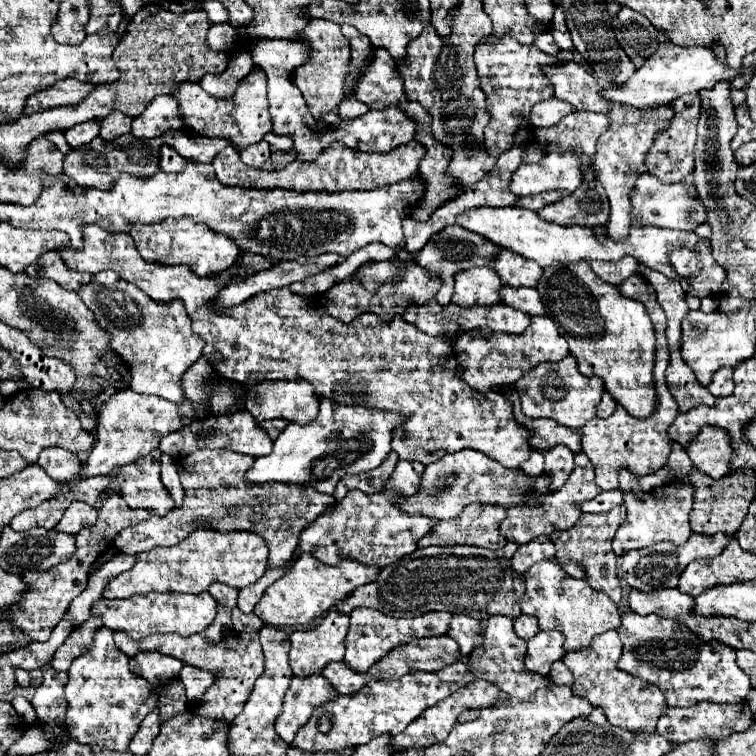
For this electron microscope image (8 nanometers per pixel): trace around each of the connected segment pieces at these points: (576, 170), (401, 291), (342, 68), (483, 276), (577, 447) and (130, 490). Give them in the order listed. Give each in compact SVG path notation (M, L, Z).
M566 151L566 153L548 153L548 155L544 155L544 159L540 163L534 163L534 165L522 163L512 175L510 189L516 195L534 195L534 193L550 191L550 189L560 189L560 187L564 187L564 191L572 193L580 185L582 185L582 165L578 161L578 155Z
M368 261L360 265L354 277L348 277L326 293L320 295L320 303L326 313L342 323L352 323L362 313L374 313L380 321L392 321L394 315L404 315L408 305L426 305L436 297L442 281L438 275L432 275L428 269L420 267L416 261Z
M312 19L300 31L298 39L310 43L310 57L302 67L294 71L294 83L298 85L302 97L308 101L308 107L314 117L322 117L328 111L334 111L342 101L342 83L344 75L348 75L350 47L340 31L340 25L324 19Z
M472 267L456 275L452 303L458 307L474 305L498 305L500 297L500 277L490 267Z
M514 389L504 393L506 399L512 401L514 411L516 411L516 421L524 423L526 427L532 427L532 431L536 431L536 435L532 435L532 449L536 451L548 451L556 445L566 445L572 453L580 453L582 451L582 433L580 431L572 431L560 423L554 423L552 419L528 419L522 411L520 411L520 399L516 395Z
M155 450L148 457L118 469L116 481L122 491L120 495L130 509L146 509L162 517L174 507L172 497L160 481L160 457L161 452Z

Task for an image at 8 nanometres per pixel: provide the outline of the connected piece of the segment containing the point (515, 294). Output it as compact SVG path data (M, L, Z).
M504 287L502 295L504 295L504 303L518 311L524 311L528 315L546 315L542 297L534 287L520 287L520 289Z

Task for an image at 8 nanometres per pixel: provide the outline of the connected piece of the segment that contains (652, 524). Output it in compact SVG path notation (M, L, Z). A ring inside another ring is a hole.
M668 483L650 493L644 493L642 499L634 499L632 493L626 493L624 503L628 507L628 515L612 539L614 553L624 555L632 549L644 549L654 543L660 543L660 541L670 541L676 545L686 543L688 537L692 535L690 523L688 523L688 513L692 509L690 507L692 493L694 493L694 489L688 483Z

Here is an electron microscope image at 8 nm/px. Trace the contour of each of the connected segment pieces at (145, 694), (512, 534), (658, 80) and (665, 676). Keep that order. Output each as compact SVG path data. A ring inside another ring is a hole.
M100 629L94 635L94 645L88 655L76 659L68 671L66 683L66 727L74 739L88 745L108 747L112 751L128 751L128 743L140 727L140 719L156 709L158 689L148 681L132 675L128 657L116 651L112 631Z
M580 453L576 455L576 469L572 471L572 475L568 477L566 485L562 489L558 489L556 493L548 493L548 495L540 495L528 503L519 503L516 507L510 507L508 509L508 519L504 519L504 525L502 525L502 535L506 539L512 539L520 545L524 543L530 543L532 539L540 537L540 535L552 535L554 531L564 531L564 529L570 529L582 515L580 511L580 505L582 501L586 499L592 499L596 497L596 493L600 493L602 489L596 487L596 481L592 479L592 475L588 475L588 471L594 471L594 465L592 461Z
M662 41L658 49L644 61L644 65L624 83L624 87L612 87L602 91L610 101L624 103L636 109L654 107L656 103L672 103L674 99L686 93L698 93L702 89L714 89L718 81L730 81L744 75L744 69L732 69L726 63L718 61L714 51L708 47L678 47L670 41Z
M628 609L622 613L622 625L616 631L624 643L620 669L656 685L664 693L668 707L692 707L700 701L742 703L750 691L750 679L736 665L734 649L700 639L696 645L696 635L674 619L642 617Z

